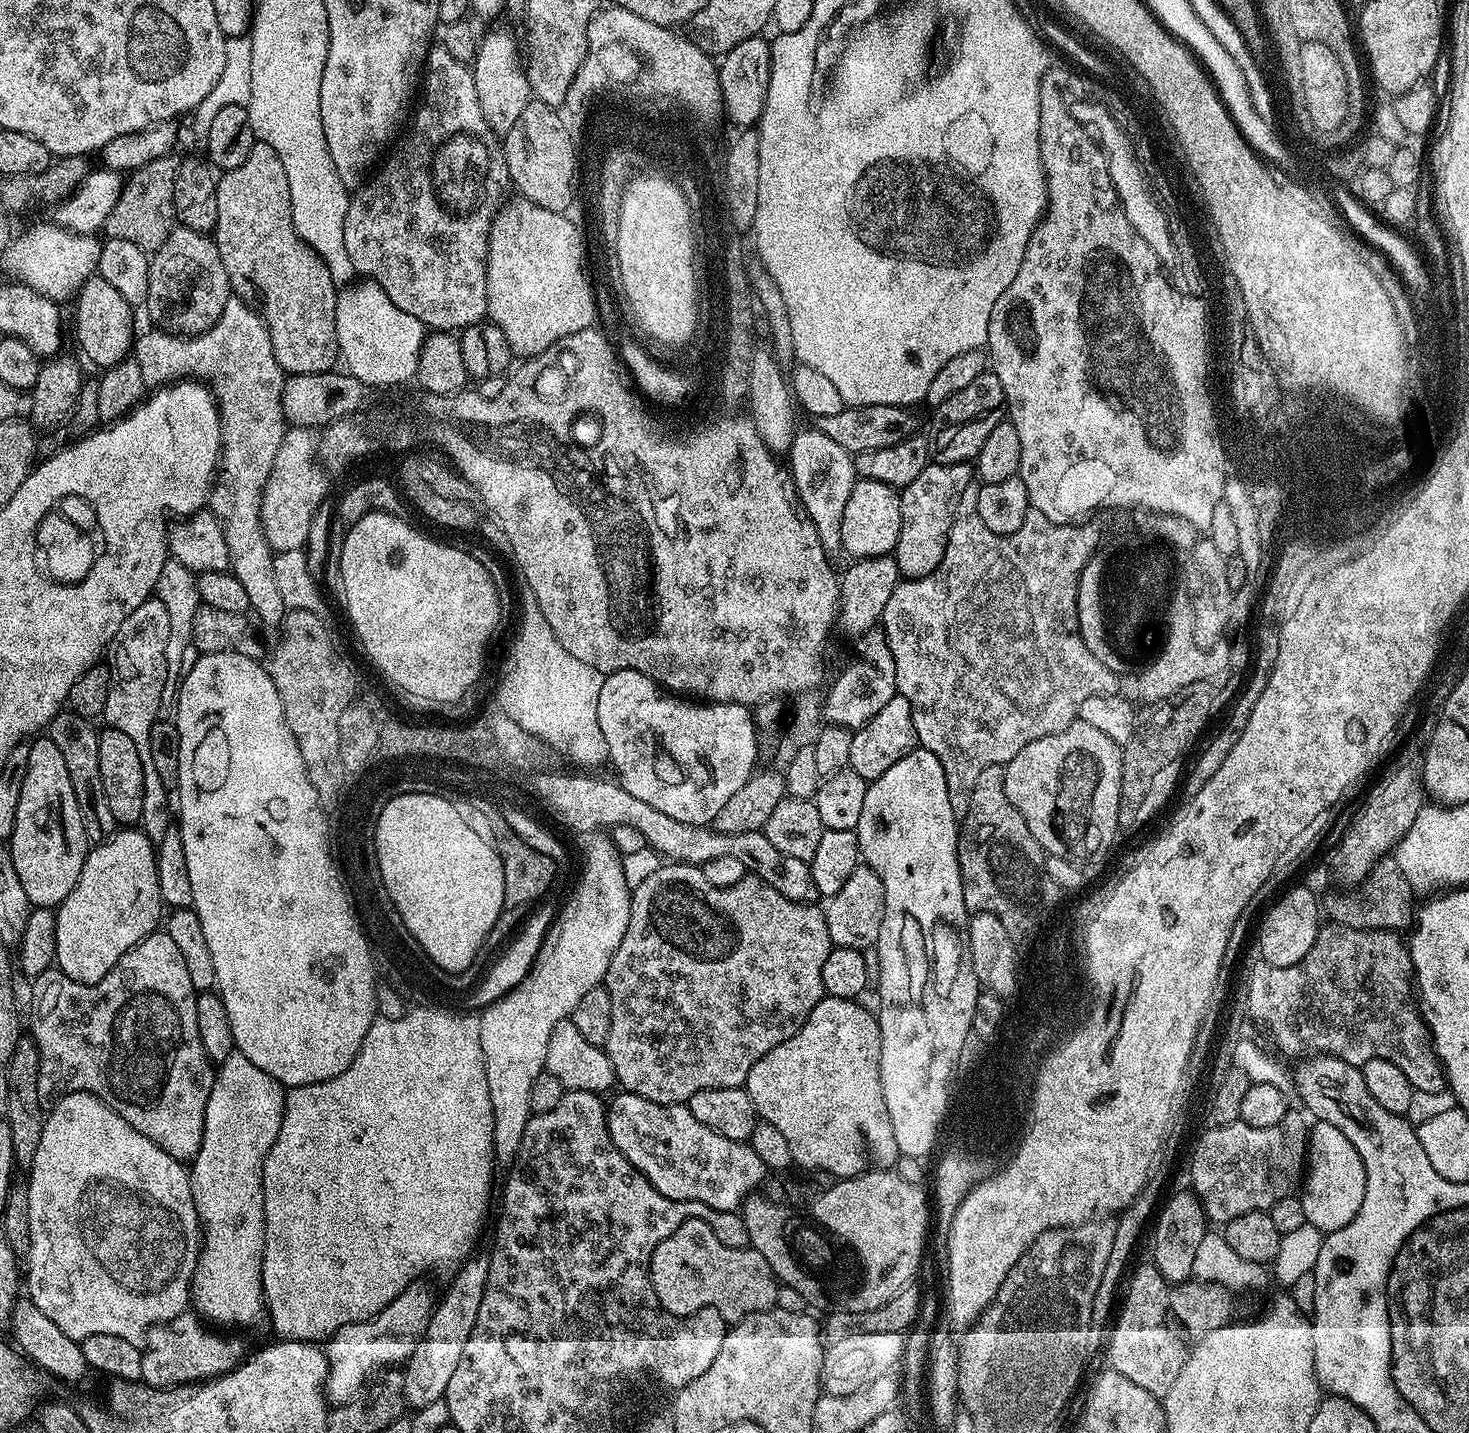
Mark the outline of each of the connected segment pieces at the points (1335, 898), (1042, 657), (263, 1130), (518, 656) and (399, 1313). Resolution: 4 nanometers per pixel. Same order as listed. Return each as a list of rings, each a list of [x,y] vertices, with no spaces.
[[[1385,858],[1376,863],[1375,868],[1361,884],[1355,885],[1343,896],[1340,892],[1332,892],[1323,897],[1322,912],[1333,924],[1350,926],[1367,932],[1395,932],[1400,928],[1407,929],[1414,920],[1414,893],[1410,882],[1406,882],[1406,874],[1398,870],[1398,862],[1394,858]]]
[[[975,483],[962,490],[962,502],[958,502],[956,520],[946,542],[946,554],[942,554],[942,562],[938,562],[938,570],[926,574],[917,580],[901,579],[900,584],[890,594],[886,602],[886,610],[882,617],[884,636],[888,639],[890,654],[894,654],[894,670],[896,671],[896,691],[910,702],[910,710],[914,718],[914,730],[919,747],[930,750],[942,762],[942,770],[946,774],[946,791],[950,793],[950,810],[958,818],[963,818],[966,810],[970,810],[970,794],[974,794],[974,786],[978,782],[978,774],[986,770],[991,764],[1003,765],[1006,757],[1022,746],[1030,746],[1043,736],[1058,734],[1070,725],[1077,723],[1080,709],[1086,701],[1093,696],[1115,696],[1117,673],[1111,672],[1086,646],[1080,633],[1078,622],[1078,590],[1080,589],[1080,572],[1083,571],[1088,559],[1096,555],[1102,544],[1100,528],[1096,522],[1081,522],[1079,524],[1059,524],[1050,522],[1046,514],[1032,510],[1029,511],[1026,522],[1018,526],[1018,530],[1009,536],[999,536],[990,530],[978,518],[976,505]]]
[[[232,1052],[230,1058],[226,1058],[226,1062],[216,1068],[216,1081],[210,1090],[210,1102],[206,1102],[202,1146],[196,1159],[190,1164],[194,1206],[198,1210],[202,1229],[202,1247],[192,1275],[190,1304],[205,1321],[213,1325],[237,1324],[240,1328],[248,1328],[266,1312],[262,1286],[266,1238],[264,1163],[282,1126],[285,1095],[284,1085],[270,1078],[266,1070],[258,1070],[258,1066],[254,1066],[254,1062],[250,1062],[250,1058],[246,1058],[241,1052]]]
[[[525,595],[524,613],[520,616],[520,629],[516,632],[516,641],[508,652],[508,665],[504,668],[504,677],[500,680],[500,701],[498,707],[505,712],[522,730],[527,732],[540,728],[537,738],[554,736],[553,753],[569,756],[576,764],[581,764],[581,769],[596,770],[599,764],[607,765],[608,747],[606,746],[606,734],[602,734],[602,726],[598,726],[598,693],[602,690],[604,676],[594,666],[586,666],[586,662],[574,658],[562,642],[550,630],[550,622],[542,618],[542,610],[538,602],[531,596]]]
[[[423,1279],[415,1280],[377,1316],[364,1321],[363,1324],[348,1324],[344,1328],[339,1328],[335,1336],[327,1341],[329,1365],[326,1395],[333,1405],[353,1400],[377,1370],[388,1370],[393,1366],[403,1365],[410,1358],[422,1334],[426,1334],[426,1326],[430,1326],[434,1307],[432,1288],[424,1283]]]

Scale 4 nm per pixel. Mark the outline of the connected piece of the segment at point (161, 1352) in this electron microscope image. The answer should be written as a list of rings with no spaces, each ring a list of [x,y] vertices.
[[[188,1310],[164,1324],[153,1326],[144,1340],[140,1380],[149,1388],[178,1388],[233,1372],[245,1359],[243,1342],[236,1336],[219,1336],[211,1332],[216,1330],[204,1327],[208,1327],[205,1321]]]

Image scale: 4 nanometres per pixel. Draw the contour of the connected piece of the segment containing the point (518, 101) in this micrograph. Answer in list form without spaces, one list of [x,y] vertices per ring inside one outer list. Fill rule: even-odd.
[[[496,28],[479,37],[476,45],[475,59],[470,67],[474,78],[474,90],[478,90],[478,106],[482,106],[482,118],[497,134],[503,134],[518,122],[518,114],[528,105],[532,96],[532,87],[528,85],[528,74],[525,61],[522,59],[522,48],[504,28]]]

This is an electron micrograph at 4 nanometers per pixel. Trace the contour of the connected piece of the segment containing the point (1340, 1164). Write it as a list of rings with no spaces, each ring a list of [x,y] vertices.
[[[1316,1120],[1308,1134],[1306,1175],[1299,1193],[1308,1224],[1322,1234],[1346,1226],[1352,1221],[1354,1214],[1358,1214],[1365,1194],[1366,1170],[1362,1166],[1362,1158],[1358,1158],[1358,1150],[1354,1150],[1350,1138],[1346,1138],[1346,1134],[1338,1130],[1338,1126]]]

